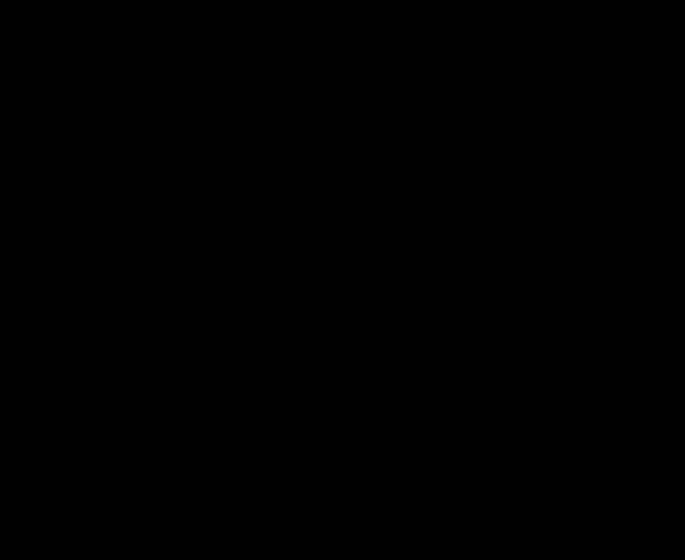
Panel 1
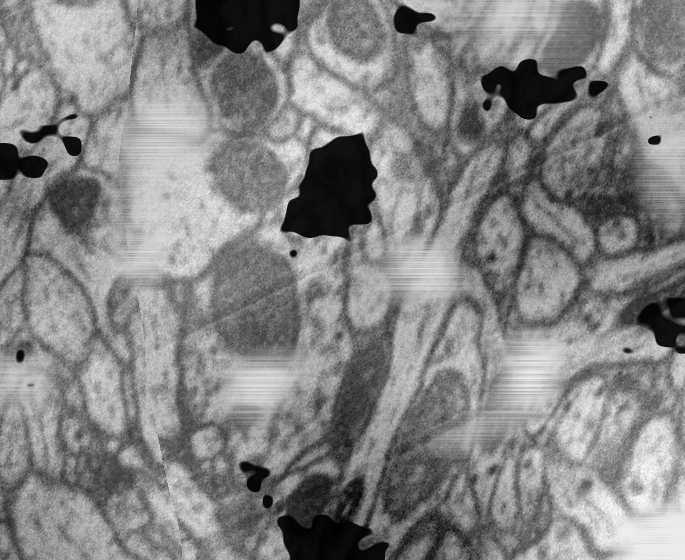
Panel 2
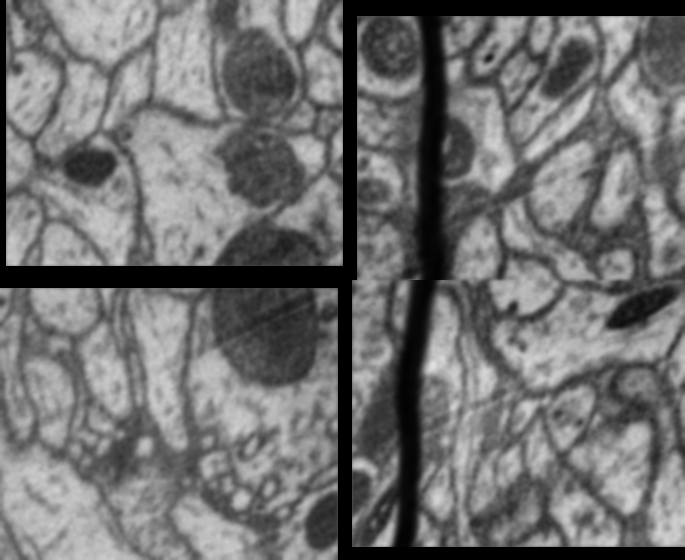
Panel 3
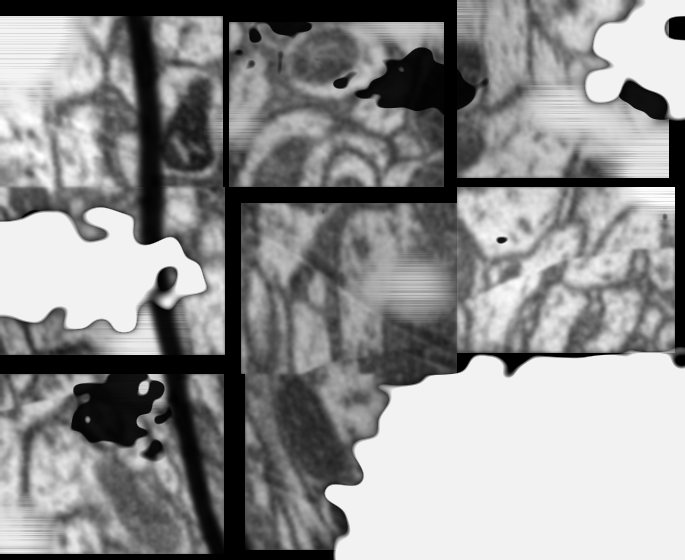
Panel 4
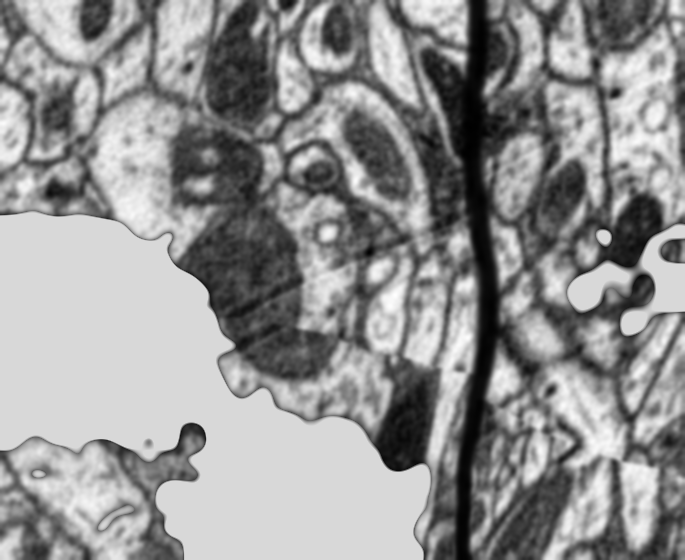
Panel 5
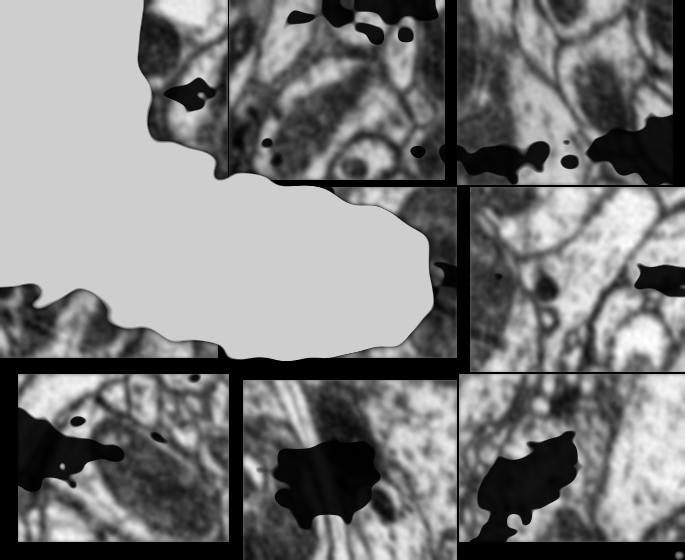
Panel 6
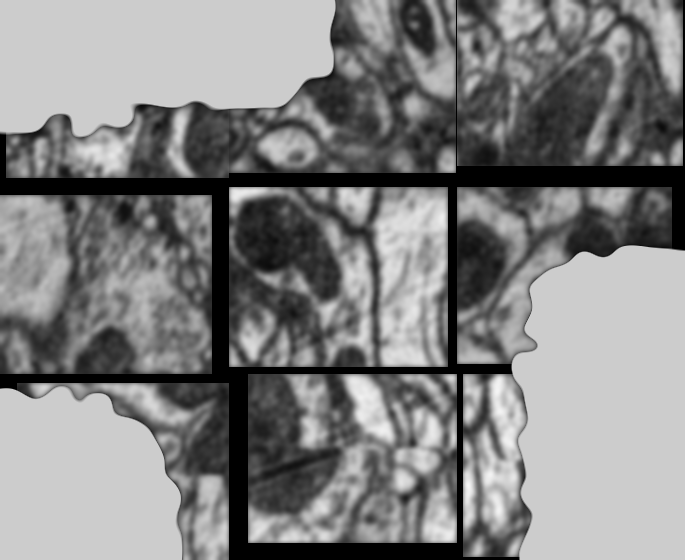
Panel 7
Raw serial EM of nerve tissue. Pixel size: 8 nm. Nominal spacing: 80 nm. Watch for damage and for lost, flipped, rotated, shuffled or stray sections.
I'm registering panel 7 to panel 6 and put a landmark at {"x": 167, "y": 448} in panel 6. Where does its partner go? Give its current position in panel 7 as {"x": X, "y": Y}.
{"x": 544, "y": 90}

